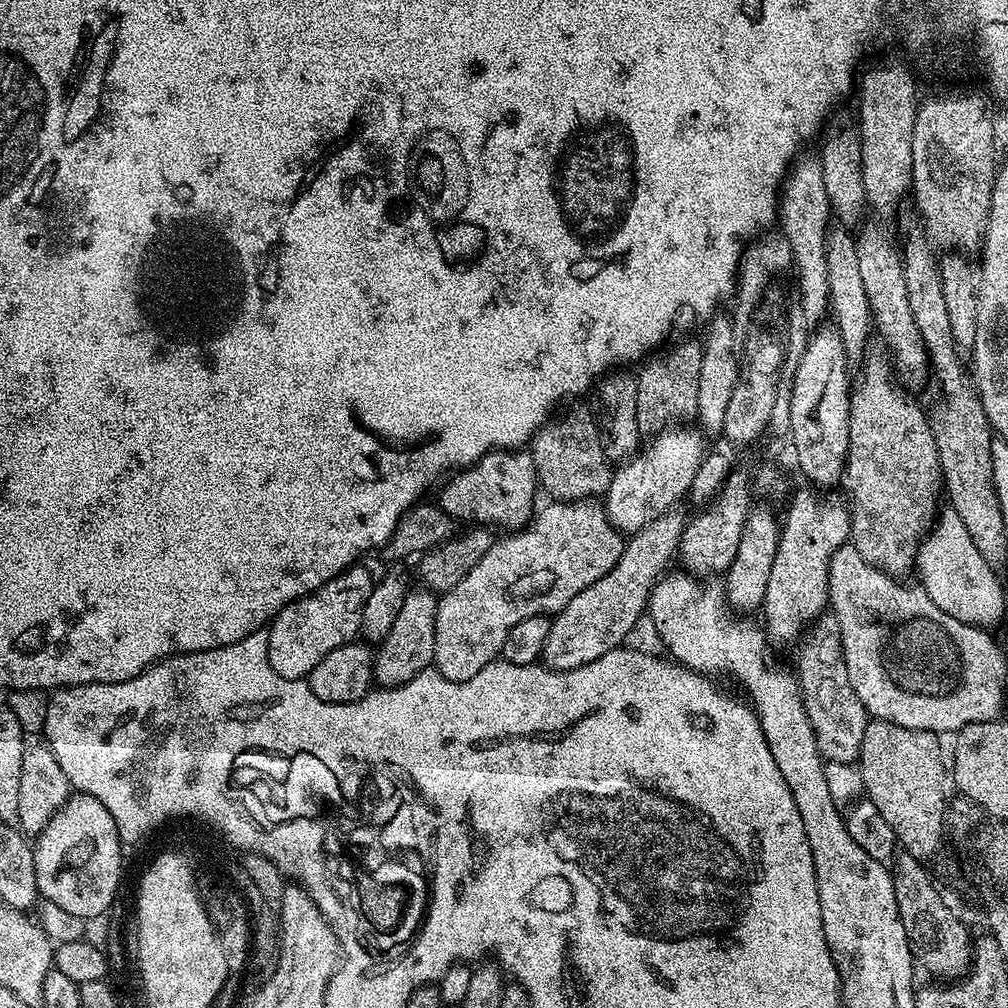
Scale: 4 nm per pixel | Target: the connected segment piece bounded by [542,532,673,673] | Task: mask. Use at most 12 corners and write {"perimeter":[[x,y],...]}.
{"perimeter":[[656,532],[570,598],[542,664],[569,672],[621,647],[673,559]]}

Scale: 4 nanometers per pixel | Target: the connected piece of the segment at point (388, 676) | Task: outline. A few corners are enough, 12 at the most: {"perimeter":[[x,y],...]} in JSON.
{"perimeter":[[409,591],[374,656],[381,689],[434,658],[437,593]]}

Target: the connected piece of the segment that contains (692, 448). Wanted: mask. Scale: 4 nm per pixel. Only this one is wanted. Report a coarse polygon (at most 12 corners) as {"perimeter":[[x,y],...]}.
{"perimeter":[[659,433],[611,473],[602,504],[633,534],[689,495],[705,437]]}

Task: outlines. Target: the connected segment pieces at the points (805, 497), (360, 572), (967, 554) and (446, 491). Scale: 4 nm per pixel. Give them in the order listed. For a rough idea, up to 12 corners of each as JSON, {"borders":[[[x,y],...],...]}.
{"borders":[[[798,493],[783,517],[762,627],[795,645],[829,607],[845,505]],[[361,566],[286,605],[267,629],[274,674],[304,680],[361,635]],[[951,506],[918,549],[941,610],[995,629],[1004,588]],[[528,450],[457,471],[438,504],[453,520],[508,528],[534,519]]]}

